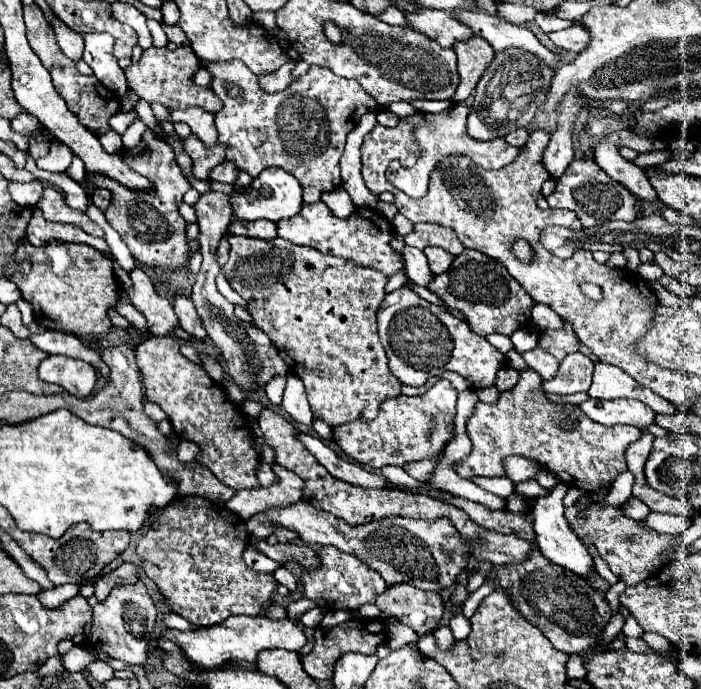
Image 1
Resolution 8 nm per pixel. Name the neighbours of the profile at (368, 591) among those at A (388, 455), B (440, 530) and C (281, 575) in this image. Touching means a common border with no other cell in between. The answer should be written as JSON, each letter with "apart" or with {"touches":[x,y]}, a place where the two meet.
{"A":"apart","B":{"touches":[360,560]},"C":{"touches":[298,582]}}

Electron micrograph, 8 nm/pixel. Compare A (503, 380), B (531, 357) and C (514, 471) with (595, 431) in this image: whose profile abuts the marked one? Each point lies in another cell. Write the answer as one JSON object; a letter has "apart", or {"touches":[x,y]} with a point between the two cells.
{"A":{"touches":[514,385]},"B":{"touches":[537,373]},"C":{"touches":[520,456]}}

